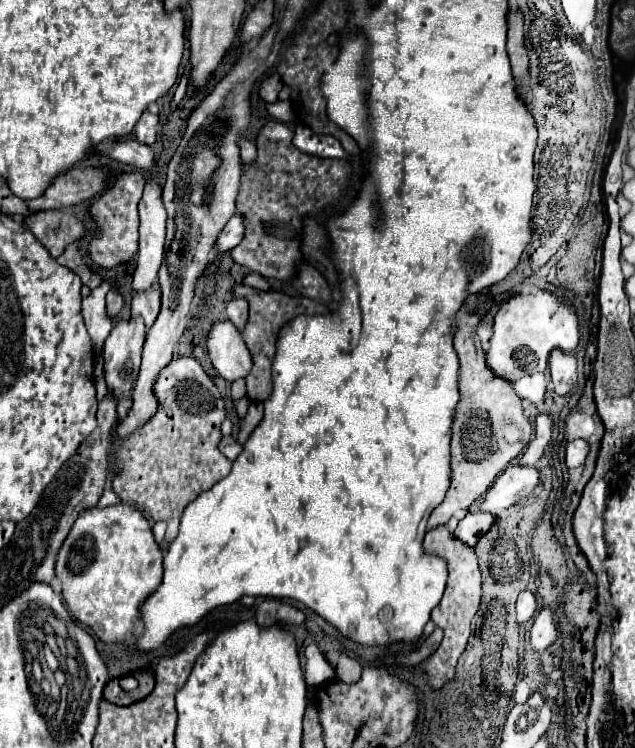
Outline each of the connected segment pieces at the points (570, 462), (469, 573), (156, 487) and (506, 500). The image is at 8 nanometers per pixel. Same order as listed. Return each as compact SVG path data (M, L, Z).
M575 439L567 443L567 467L569 469L585 465L587 455L589 455L589 443L585 439Z
M439 525L431 531L427 531L425 549L435 553L435 555L445 557L447 567L449 567L449 579L447 579L445 595L443 595L441 603L431 613L431 619L435 621L435 625L439 625L445 631L445 637L443 637L439 649L429 657L429 661L425 661L429 685L439 689L455 677L457 659L461 657L465 643L467 643L467 637L471 633L471 619L477 615L477 611L481 607L481 571L479 571L479 561L477 561L475 549L469 547L467 543L459 541L453 535L453 531L449 529L449 525Z
M193 357L173 359L169 367L165 367L159 375L159 383L155 385L159 395L159 411L151 419L151 423L143 425L135 431L127 441L115 443L115 453L111 453L111 469L117 473L113 477L113 489L121 497L121 501L133 503L139 509L147 509L153 521L167 521L165 541L171 543L179 531L179 519L183 509L205 489L213 487L219 479L223 479L231 471L231 461L219 451L221 441L221 423L227 415L223 397L205 369Z
M513 463L493 483L491 491L483 495L483 511L501 513L507 507L525 499L539 485L539 471L535 467Z

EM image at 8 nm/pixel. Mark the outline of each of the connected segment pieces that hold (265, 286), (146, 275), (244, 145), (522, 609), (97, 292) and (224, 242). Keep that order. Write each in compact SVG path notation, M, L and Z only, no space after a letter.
M251 272L249 273L244 279L243 283L246 285L249 285L253 288L259 288L260 290L269 290L270 289L270 283L267 279L262 277L257 272Z
M149 181L139 203L139 259L131 277L131 295L147 291L157 281L157 271L163 261L165 221L167 211L161 203L161 185Z
M243 139L239 147L241 147L241 159L243 159L243 163L245 163L245 165L255 163L255 157L257 157L257 147L255 147L249 139Z
M523 591L517 599L517 621L527 623L537 611L537 597L531 591Z
M105 281L99 287L95 287L89 297L83 299L83 307L81 307L87 331L91 333L91 339L93 339L95 353L101 351L103 341L107 339L107 335L113 327L113 323L107 319L107 313L105 313L105 295L107 295L107 291L109 291L109 283Z
M235 213L229 223L223 227L223 231L217 237L217 247L219 251L231 251L233 247L237 247L245 237L245 219L241 213Z

